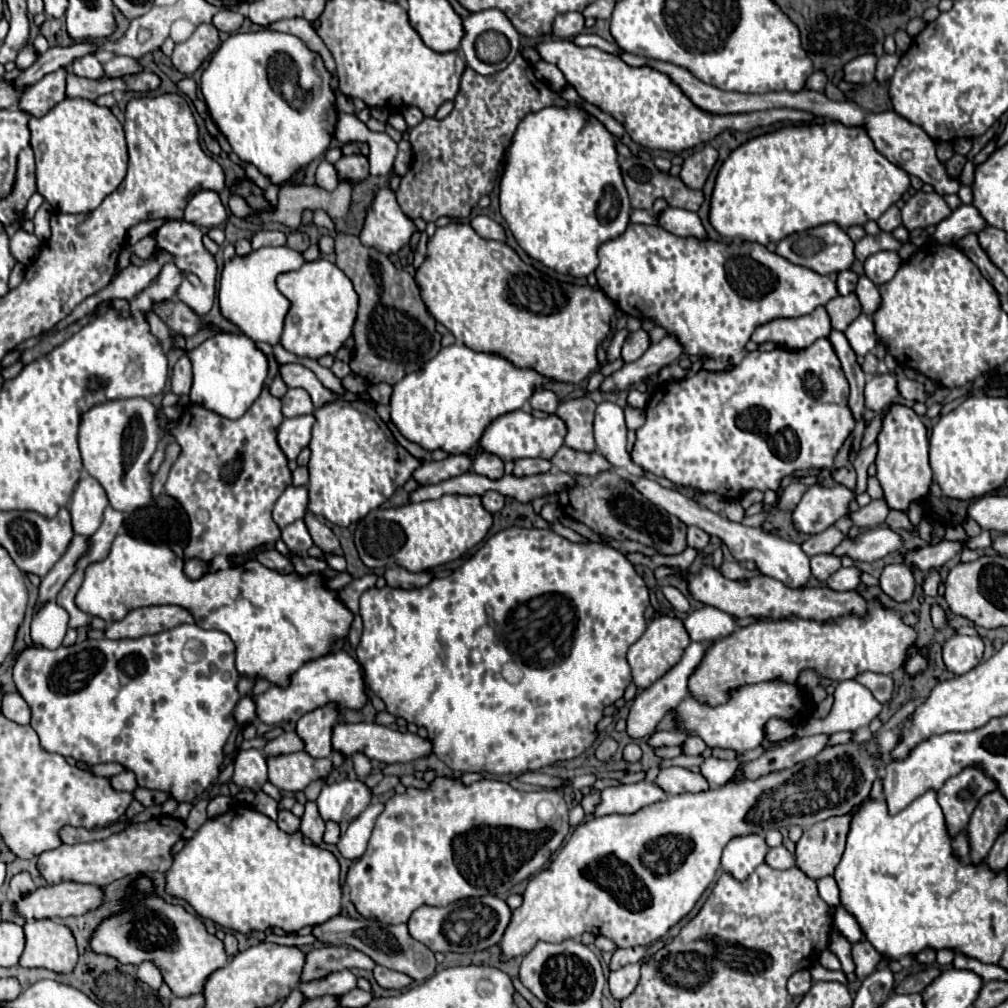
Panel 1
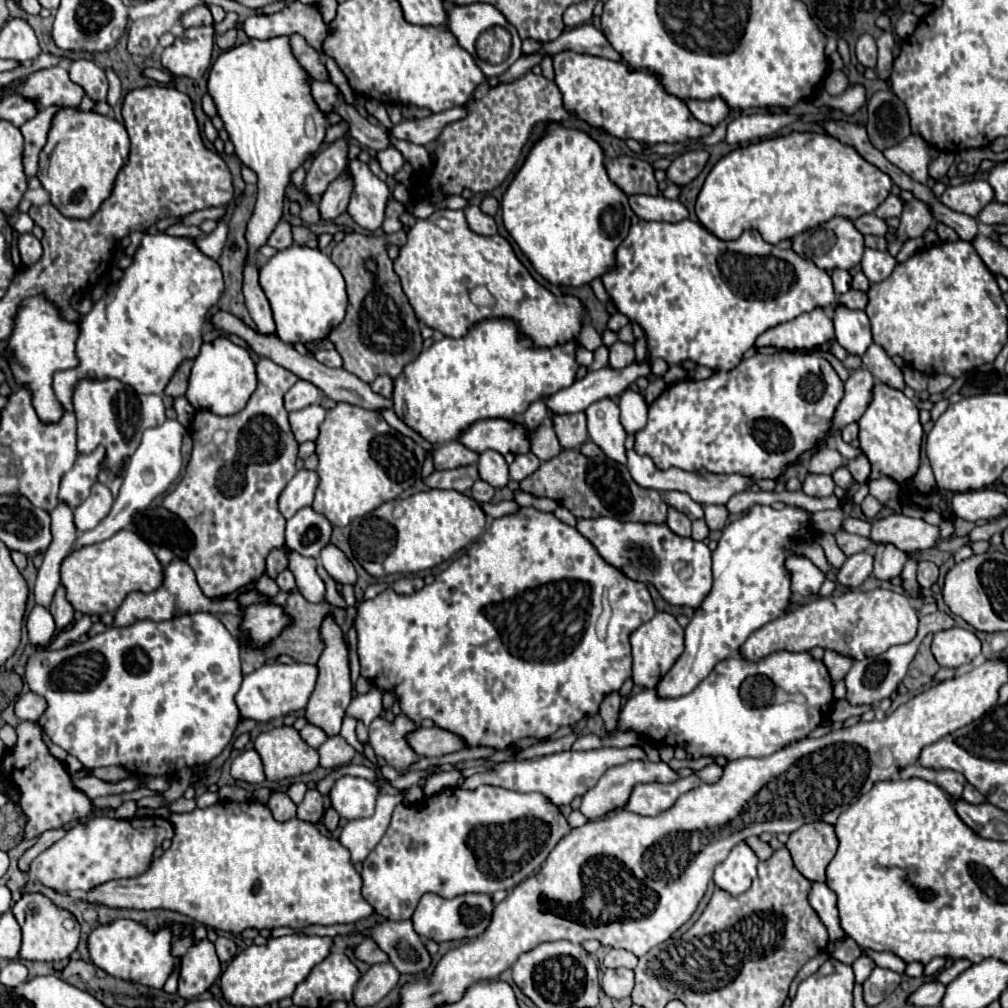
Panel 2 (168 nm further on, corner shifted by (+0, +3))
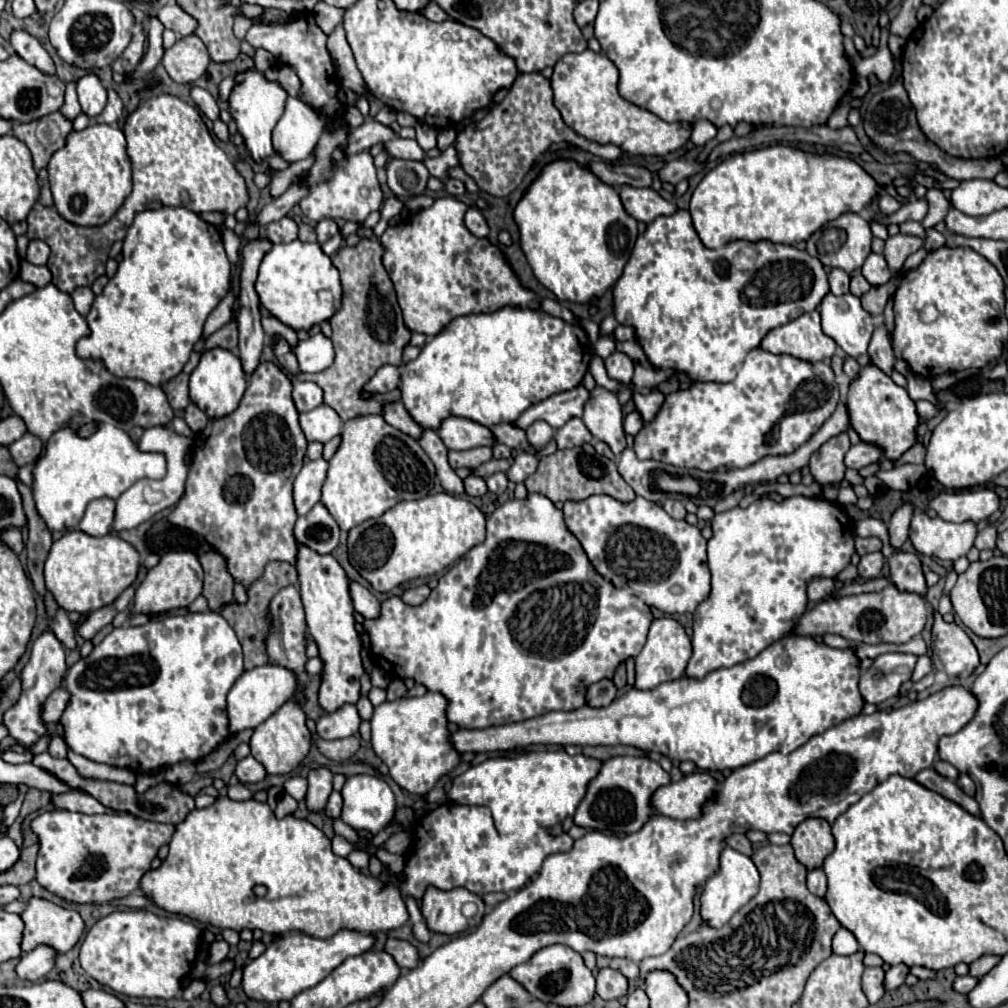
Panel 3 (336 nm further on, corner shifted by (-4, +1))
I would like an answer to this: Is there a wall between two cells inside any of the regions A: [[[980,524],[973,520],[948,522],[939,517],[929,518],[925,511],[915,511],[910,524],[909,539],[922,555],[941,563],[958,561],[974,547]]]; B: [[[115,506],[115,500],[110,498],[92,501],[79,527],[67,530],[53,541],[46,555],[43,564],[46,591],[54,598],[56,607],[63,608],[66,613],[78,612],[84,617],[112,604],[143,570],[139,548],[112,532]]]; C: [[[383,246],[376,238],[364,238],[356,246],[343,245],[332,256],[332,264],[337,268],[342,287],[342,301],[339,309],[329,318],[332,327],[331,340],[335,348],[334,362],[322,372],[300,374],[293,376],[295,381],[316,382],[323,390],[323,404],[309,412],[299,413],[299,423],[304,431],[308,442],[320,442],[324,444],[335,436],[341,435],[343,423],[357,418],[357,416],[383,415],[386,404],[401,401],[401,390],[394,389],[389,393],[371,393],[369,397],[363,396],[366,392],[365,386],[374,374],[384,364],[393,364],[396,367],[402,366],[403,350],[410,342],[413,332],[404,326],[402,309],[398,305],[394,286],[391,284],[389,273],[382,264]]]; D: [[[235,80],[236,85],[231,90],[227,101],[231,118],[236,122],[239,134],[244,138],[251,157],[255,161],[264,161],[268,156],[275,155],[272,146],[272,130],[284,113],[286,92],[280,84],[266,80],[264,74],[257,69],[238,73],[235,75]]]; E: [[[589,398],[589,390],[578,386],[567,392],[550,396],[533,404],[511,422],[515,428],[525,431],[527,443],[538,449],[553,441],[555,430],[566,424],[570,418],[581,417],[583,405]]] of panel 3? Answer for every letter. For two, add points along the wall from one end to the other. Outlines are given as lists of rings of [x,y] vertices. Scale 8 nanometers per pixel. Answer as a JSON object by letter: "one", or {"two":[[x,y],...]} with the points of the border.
{"A":"one","B":{"two":[[78,528],[90,535],[99,536],[111,533]]},"C":{"two":[[323,404],[325,403],[331,407],[343,422]]},"D":"one","E":{"two":[[524,430],[536,419],[543,419],[554,430]]}}

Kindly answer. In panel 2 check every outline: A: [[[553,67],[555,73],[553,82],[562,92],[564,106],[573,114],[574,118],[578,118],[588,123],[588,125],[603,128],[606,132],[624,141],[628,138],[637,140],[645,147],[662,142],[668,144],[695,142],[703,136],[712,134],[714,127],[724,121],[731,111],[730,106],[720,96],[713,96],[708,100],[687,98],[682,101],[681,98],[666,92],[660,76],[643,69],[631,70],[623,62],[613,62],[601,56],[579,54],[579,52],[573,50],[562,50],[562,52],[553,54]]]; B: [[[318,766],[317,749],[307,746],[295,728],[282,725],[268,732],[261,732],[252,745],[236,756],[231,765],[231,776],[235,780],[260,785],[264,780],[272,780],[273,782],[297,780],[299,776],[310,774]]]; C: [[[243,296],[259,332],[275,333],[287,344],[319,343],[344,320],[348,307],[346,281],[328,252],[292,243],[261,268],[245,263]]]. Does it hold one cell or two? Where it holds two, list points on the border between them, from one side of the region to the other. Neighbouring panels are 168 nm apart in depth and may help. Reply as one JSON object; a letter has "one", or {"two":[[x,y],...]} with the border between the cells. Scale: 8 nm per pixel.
{"A":{"two":[[685,101],[687,109],[699,121],[703,121],[713,127]]},"B":{"two":[[252,745],[261,759],[263,772],[267,779]]},"C":{"two":[[259,268],[259,286],[264,292],[271,308],[275,332]]}}

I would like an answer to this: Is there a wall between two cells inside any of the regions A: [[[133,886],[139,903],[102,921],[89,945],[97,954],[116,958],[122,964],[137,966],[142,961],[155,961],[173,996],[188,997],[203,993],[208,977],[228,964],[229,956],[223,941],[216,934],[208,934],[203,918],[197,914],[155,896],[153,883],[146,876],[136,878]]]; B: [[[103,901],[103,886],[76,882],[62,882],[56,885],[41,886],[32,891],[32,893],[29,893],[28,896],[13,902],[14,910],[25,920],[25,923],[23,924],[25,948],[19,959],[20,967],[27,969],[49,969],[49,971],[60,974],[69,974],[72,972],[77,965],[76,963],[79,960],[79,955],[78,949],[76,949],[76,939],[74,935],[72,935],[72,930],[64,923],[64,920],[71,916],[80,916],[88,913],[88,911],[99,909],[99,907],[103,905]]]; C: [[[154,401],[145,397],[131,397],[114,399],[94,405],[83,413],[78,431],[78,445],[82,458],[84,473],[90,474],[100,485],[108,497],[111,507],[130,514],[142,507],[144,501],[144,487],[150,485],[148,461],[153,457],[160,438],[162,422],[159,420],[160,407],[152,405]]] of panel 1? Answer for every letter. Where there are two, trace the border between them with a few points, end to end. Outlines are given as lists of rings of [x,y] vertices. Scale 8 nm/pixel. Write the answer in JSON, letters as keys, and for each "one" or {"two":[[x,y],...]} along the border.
{"A":"one","B":{"two":[[25,920],[53,918],[63,921]]},"C":"one"}

